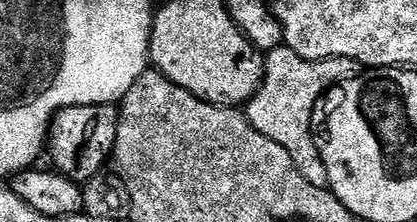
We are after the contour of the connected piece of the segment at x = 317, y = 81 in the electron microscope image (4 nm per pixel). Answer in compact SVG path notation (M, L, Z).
M285 44L269 51L265 60L266 75L254 97L246 103L244 113L256 132L264 132L264 136L268 136L268 140L276 140L280 148L288 148L288 156L292 156L296 168L300 168L300 176L304 176L308 184L327 188L328 168L324 168L324 160L318 151L316 134L310 131L310 125L314 122L314 109L329 86L337 82L345 84L357 78L360 67L357 62L347 58L329 58L319 62L304 60Z

